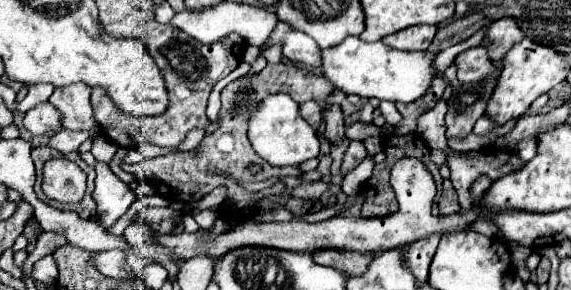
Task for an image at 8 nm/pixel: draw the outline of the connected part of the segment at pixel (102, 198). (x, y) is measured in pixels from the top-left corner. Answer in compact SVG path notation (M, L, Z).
M96 161L96 191L94 199L98 205L98 221L104 229L112 227L134 203L134 193L124 181L120 181L106 163Z

